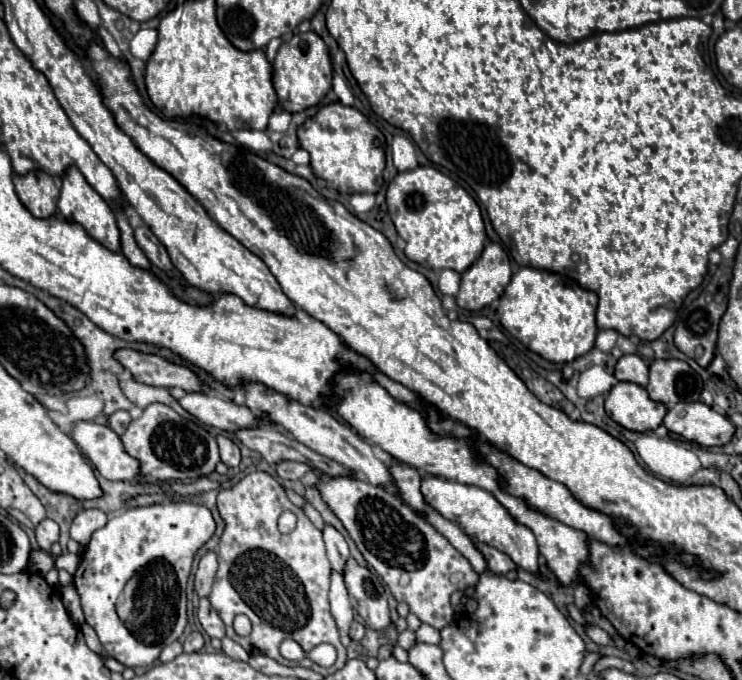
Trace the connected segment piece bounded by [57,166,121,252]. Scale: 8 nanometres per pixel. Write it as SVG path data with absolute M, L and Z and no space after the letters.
M69 166L61 180L63 180L61 182L61 194L59 194L59 200L57 200L59 214L67 220L79 222L87 230L87 234L91 238L95 238L99 244L103 244L105 248L109 248L113 252L119 252L121 250L121 246L119 246L119 228L117 228L117 222L115 222L113 208L89 186L85 176L75 166Z

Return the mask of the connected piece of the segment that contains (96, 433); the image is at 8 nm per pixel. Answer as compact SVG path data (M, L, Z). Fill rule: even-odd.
M75 422L71 438L107 480L133 480L139 474L139 462L125 452L119 436L109 426Z

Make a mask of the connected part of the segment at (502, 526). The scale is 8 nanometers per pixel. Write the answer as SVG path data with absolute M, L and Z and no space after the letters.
M425 478L421 482L421 494L425 498L425 504L429 504L435 512L439 512L441 516L445 516L451 522L461 524L461 528L467 536L471 536L477 542L485 542L485 544L501 550L519 568L541 578L539 562L537 562L539 550L537 550L537 540L535 540L533 532L527 526L519 524L491 492L487 492L479 486L467 486L467 484L451 482L445 478Z

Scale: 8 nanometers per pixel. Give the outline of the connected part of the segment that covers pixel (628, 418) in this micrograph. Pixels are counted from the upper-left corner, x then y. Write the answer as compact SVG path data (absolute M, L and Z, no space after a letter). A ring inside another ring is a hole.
M617 382L605 398L605 412L631 432L651 432L663 422L667 408L653 402L639 384Z

